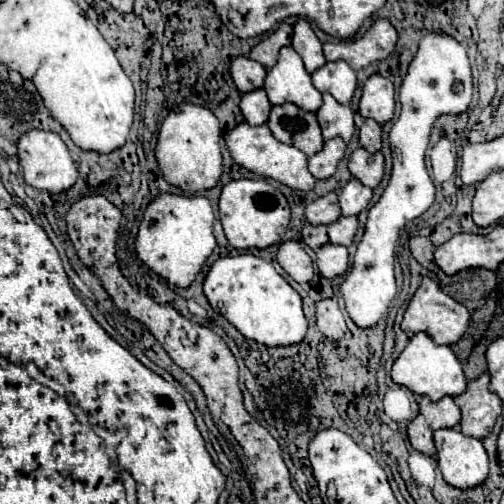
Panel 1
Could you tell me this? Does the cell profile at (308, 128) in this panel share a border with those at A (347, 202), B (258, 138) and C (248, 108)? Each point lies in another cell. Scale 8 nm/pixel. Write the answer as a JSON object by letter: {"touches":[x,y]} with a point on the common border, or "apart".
{"A":"apart","B":{"touches":[285,143]},"C":{"touches":[269,114]}}

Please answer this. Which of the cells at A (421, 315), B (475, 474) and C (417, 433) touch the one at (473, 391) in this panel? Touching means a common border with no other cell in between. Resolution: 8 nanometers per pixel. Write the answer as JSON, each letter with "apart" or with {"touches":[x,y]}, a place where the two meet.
{"A":"apart","B":{"touches":[467,435]},"C":{"touches":[459,409]}}

